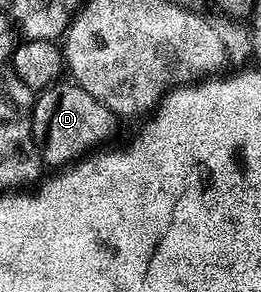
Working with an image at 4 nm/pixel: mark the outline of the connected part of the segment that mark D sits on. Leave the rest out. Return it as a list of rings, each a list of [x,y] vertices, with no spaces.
[[[59,81],[43,90],[34,101],[34,144],[42,152],[42,161],[47,168],[62,169],[83,158],[87,153],[101,148],[114,135],[116,116],[96,97],[92,97],[84,88],[73,81]]]

